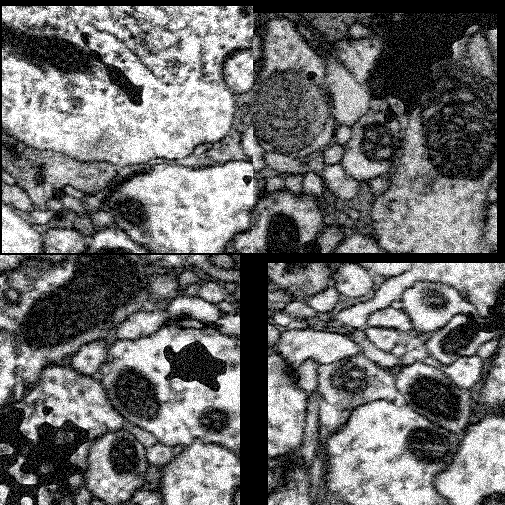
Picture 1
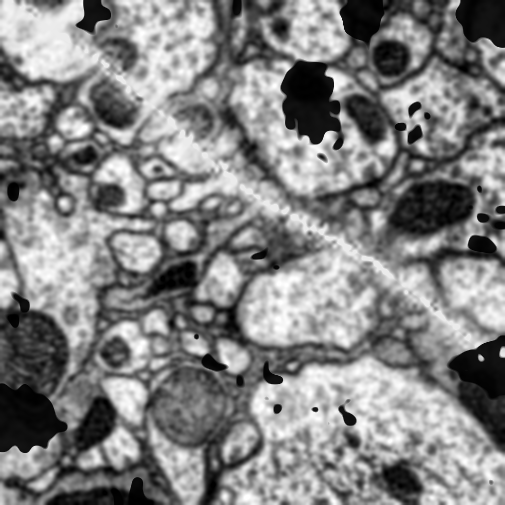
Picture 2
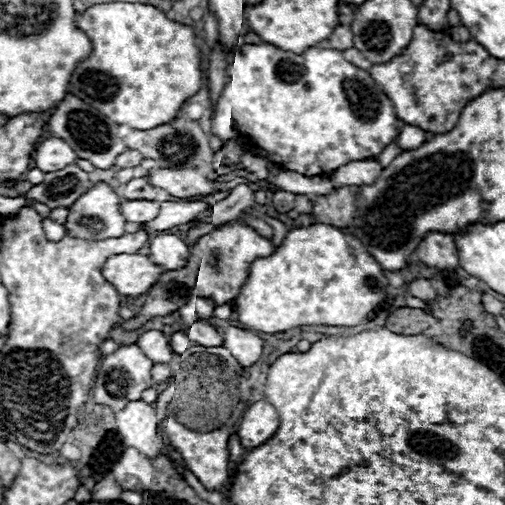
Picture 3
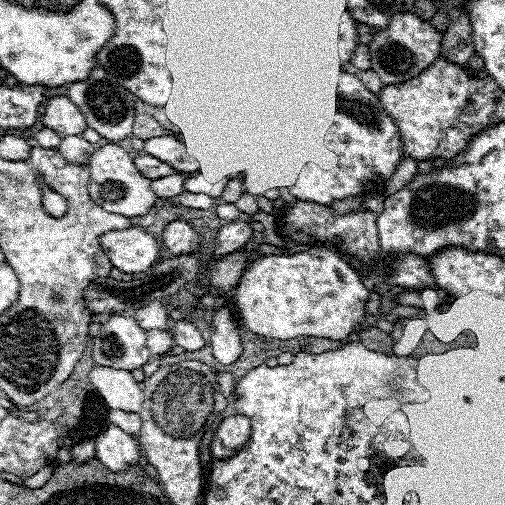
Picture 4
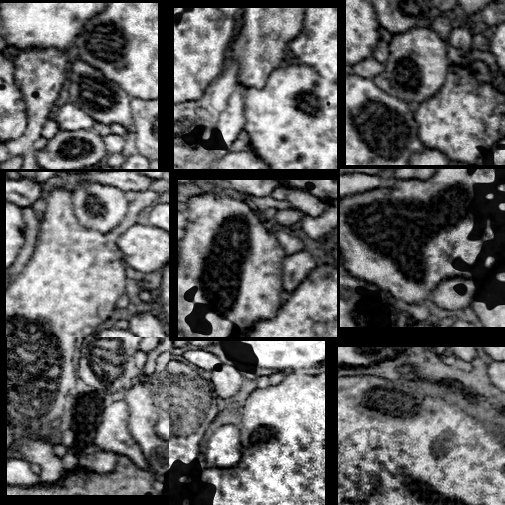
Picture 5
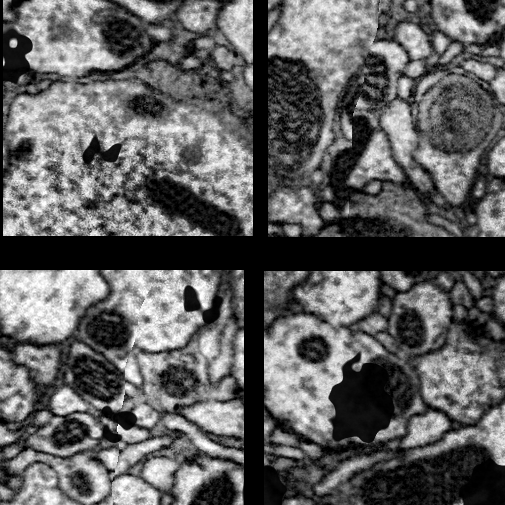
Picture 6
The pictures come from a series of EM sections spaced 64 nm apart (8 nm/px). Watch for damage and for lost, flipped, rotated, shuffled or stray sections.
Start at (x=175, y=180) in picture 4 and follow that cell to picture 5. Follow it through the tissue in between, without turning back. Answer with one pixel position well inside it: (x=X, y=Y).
(x=123, y=179)

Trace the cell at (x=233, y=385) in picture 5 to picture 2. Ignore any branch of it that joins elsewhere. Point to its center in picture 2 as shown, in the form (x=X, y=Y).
(x=234, y=356)

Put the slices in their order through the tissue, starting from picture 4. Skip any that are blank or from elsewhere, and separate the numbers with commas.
4, 2, 3, 1, 6, 5

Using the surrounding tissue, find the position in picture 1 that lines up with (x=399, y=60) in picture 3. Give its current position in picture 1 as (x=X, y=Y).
(x=101, y=436)

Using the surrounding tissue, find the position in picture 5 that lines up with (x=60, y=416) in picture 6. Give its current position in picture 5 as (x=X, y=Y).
(x=60, y=133)

